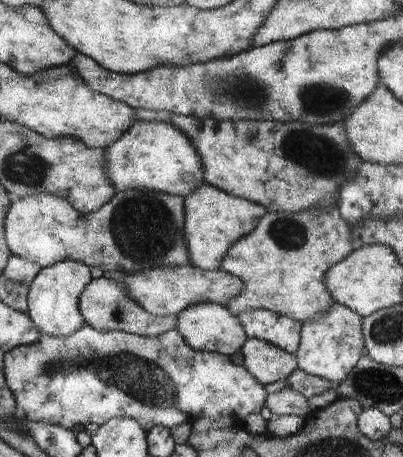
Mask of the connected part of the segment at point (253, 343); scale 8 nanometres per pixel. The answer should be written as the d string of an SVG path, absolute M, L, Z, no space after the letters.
M248 338L241 353L244 355L243 366L262 385L289 379L298 370L294 353L288 353L285 349L256 338Z

